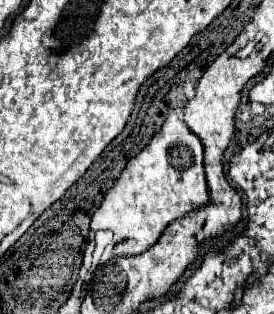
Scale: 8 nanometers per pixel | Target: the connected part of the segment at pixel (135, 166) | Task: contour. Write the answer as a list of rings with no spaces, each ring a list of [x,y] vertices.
[[[170,114],[160,132],[156,132],[154,138],[148,142],[148,146],[128,162],[112,190],[102,200],[100,208],[94,212],[90,226],[92,234],[104,230],[112,234],[112,240],[100,250],[102,254],[98,260],[92,258],[92,252],[96,248],[94,244],[90,244],[82,270],[90,272],[92,268],[102,266],[118,256],[142,254],[158,242],[160,234],[170,222],[208,206],[210,198],[202,158],[204,148],[200,138],[196,138],[196,134],[192,134],[190,128],[176,114]]]

